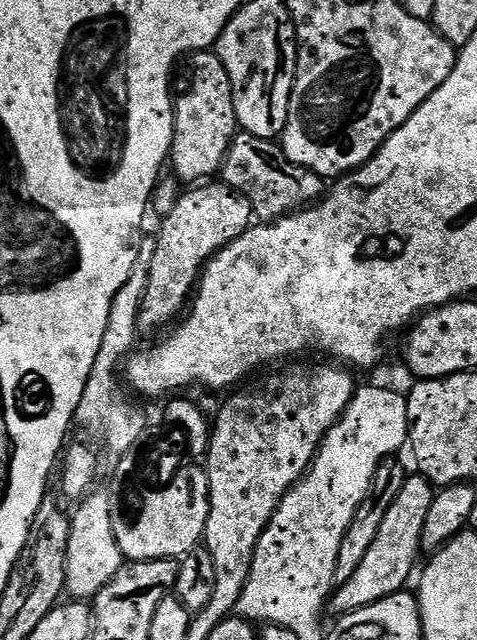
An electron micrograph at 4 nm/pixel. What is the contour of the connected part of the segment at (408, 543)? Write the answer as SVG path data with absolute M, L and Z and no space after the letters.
M412 473L407 476L401 492L390 505L389 512L386 513L385 520L378 529L377 539L367 550L365 559L348 581L335 588L330 599L330 607L331 610L337 611L337 616L343 617L366 605L374 605L409 586L408 578L411 577L412 570L414 570L413 575L417 570L416 558L422 555L423 525L436 494L433 484L429 483L423 475Z

